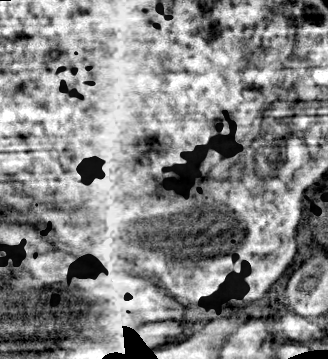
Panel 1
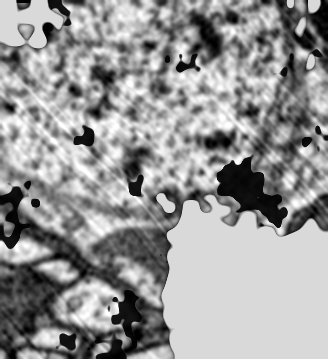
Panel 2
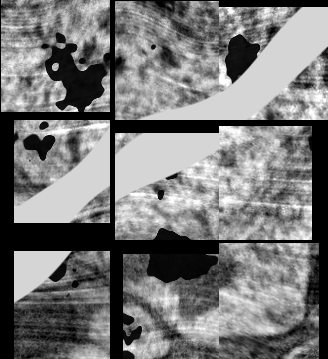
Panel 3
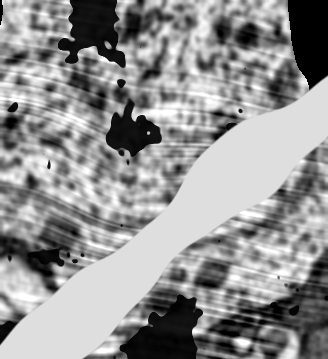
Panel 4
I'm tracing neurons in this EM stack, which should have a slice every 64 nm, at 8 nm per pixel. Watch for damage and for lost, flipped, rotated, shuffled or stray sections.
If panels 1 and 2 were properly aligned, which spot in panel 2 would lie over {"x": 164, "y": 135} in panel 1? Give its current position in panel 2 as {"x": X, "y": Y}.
{"x": 153, "y": 149}

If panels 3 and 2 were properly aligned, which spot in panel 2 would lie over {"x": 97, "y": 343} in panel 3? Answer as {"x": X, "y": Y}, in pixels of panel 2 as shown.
{"x": 47, "y": 323}

